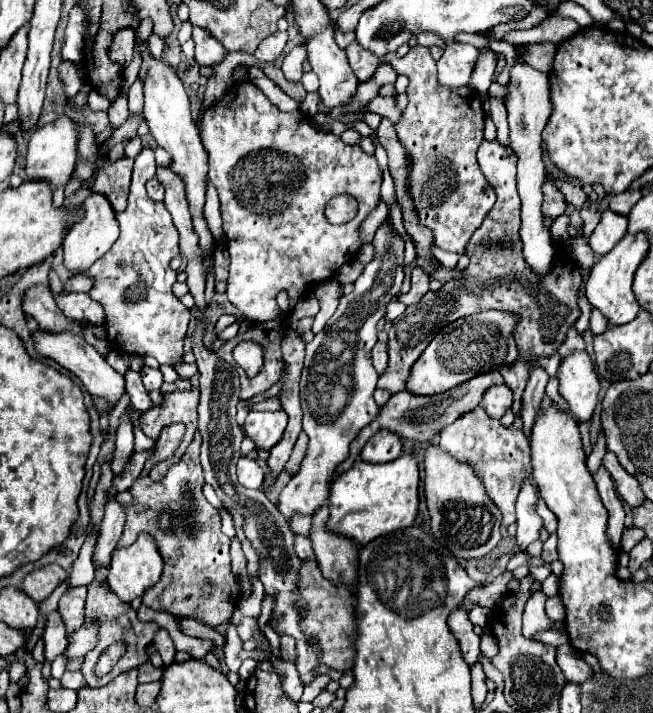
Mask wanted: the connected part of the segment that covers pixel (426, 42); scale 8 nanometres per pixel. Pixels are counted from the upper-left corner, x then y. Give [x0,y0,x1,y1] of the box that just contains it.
[417,31,446,49]

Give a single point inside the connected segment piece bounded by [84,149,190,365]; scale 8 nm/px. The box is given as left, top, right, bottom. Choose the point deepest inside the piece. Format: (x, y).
(133, 282)

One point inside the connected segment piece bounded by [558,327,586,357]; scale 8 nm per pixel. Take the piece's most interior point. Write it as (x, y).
(574, 342)

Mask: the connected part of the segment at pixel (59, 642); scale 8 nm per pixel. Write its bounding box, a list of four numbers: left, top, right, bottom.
[44,611,68,663]

